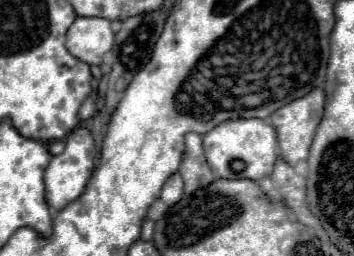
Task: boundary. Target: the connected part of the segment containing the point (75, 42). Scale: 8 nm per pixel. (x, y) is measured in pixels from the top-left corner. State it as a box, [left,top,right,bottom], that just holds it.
[66,17,114,65]

